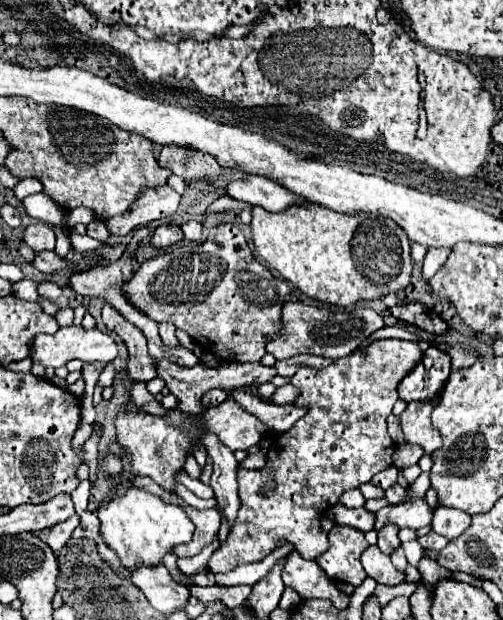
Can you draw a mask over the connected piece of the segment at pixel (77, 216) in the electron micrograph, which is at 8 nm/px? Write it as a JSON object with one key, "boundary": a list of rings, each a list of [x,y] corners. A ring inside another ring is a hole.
{"boundary":[[[80,206],[80,208],[74,208],[72,212],[70,212],[70,224],[74,226],[76,222],[82,222],[82,224],[90,224],[94,220],[94,212],[90,210],[90,208],[84,208],[84,206]]]}

